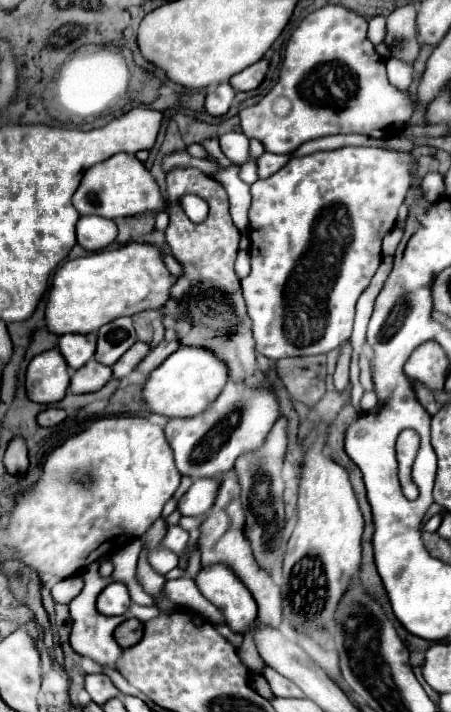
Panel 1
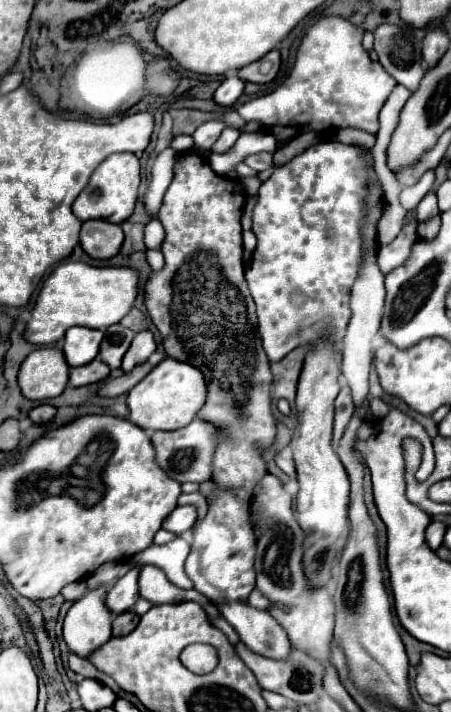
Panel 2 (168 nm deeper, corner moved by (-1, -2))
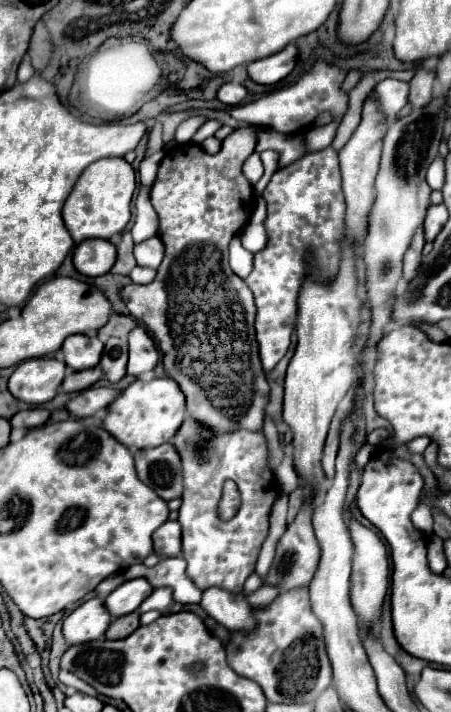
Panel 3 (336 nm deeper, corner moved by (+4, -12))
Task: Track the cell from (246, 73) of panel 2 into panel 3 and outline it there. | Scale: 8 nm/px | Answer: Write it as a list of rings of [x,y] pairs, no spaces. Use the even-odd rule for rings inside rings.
[[[288,44],[284,50],[252,62],[248,66],[248,74],[258,84],[276,84],[294,70],[296,56],[298,56],[296,44]]]

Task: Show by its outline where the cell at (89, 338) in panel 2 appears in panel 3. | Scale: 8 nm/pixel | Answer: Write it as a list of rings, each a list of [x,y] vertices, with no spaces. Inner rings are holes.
[[[84,334],[68,336],[62,344],[64,362],[72,370],[94,368],[102,356],[102,348],[104,348],[104,344],[98,338],[90,338]]]

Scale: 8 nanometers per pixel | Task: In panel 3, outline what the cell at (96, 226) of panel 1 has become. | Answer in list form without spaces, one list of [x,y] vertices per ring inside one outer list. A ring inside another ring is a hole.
[[[100,238],[84,240],[74,248],[72,262],[80,274],[96,278],[110,272],[112,264],[116,262],[116,248],[112,242]]]

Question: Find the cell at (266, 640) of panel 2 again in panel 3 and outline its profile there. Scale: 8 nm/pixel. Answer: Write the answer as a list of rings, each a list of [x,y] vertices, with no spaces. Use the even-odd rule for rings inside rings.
[[[208,588],[202,592],[200,606],[212,616],[216,622],[226,626],[226,630],[244,630],[254,628],[256,620],[252,616],[252,608],[242,594],[232,594],[222,588]]]

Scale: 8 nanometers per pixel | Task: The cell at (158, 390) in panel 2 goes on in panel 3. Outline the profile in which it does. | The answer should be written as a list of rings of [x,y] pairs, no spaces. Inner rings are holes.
[[[152,378],[150,382],[134,380],[112,400],[102,420],[102,428],[110,432],[128,450],[140,450],[170,442],[178,432],[180,424],[184,422],[184,418],[186,402],[182,390],[178,388],[178,384],[174,384],[174,380],[170,378]]]

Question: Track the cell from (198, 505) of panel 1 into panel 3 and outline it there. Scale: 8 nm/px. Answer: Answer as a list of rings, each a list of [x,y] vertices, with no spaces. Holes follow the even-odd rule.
[[[164,522],[154,534],[154,552],[160,558],[182,556],[180,552],[180,524],[178,522]]]

